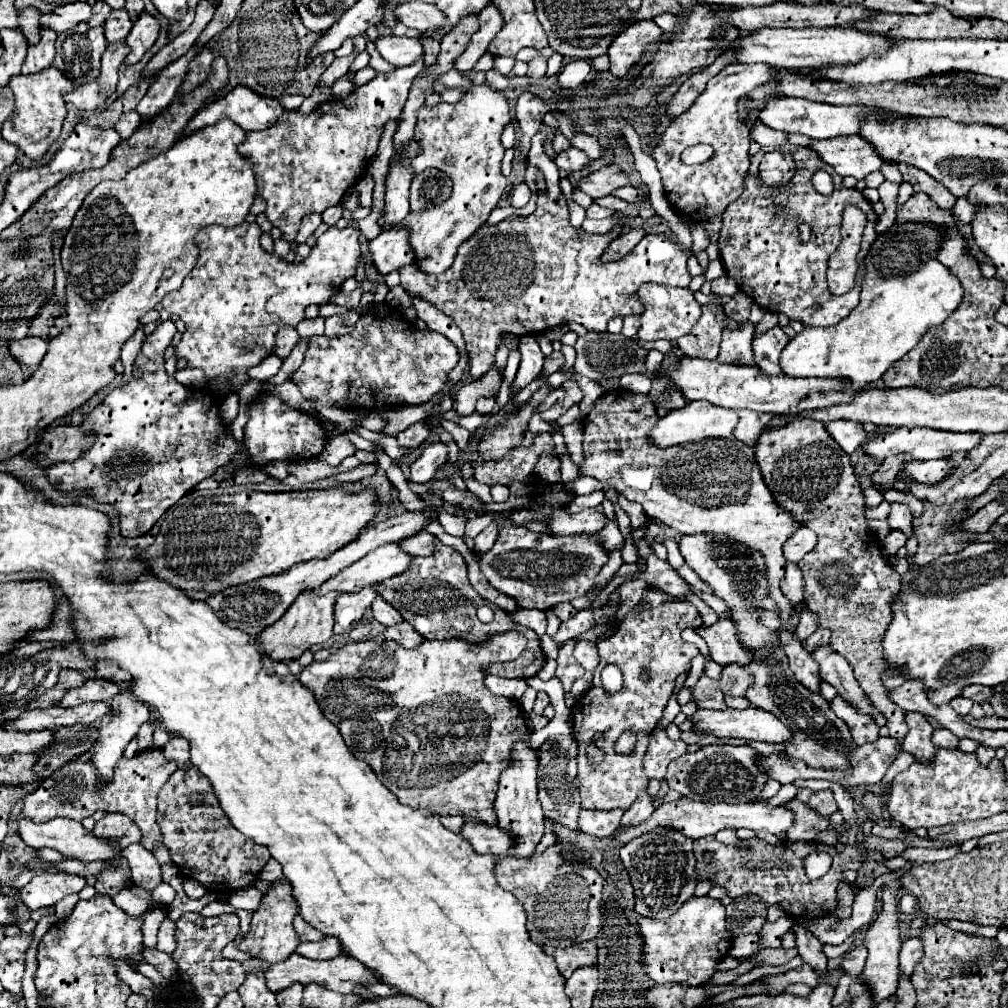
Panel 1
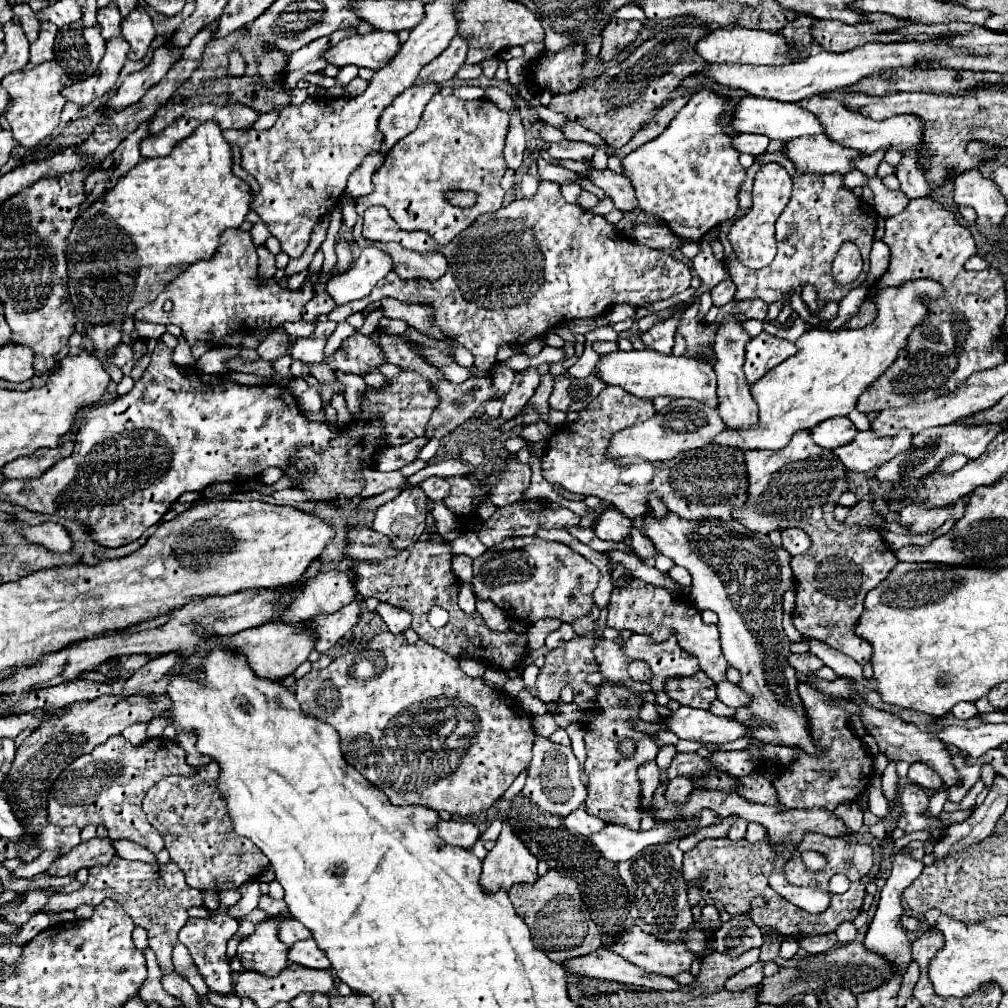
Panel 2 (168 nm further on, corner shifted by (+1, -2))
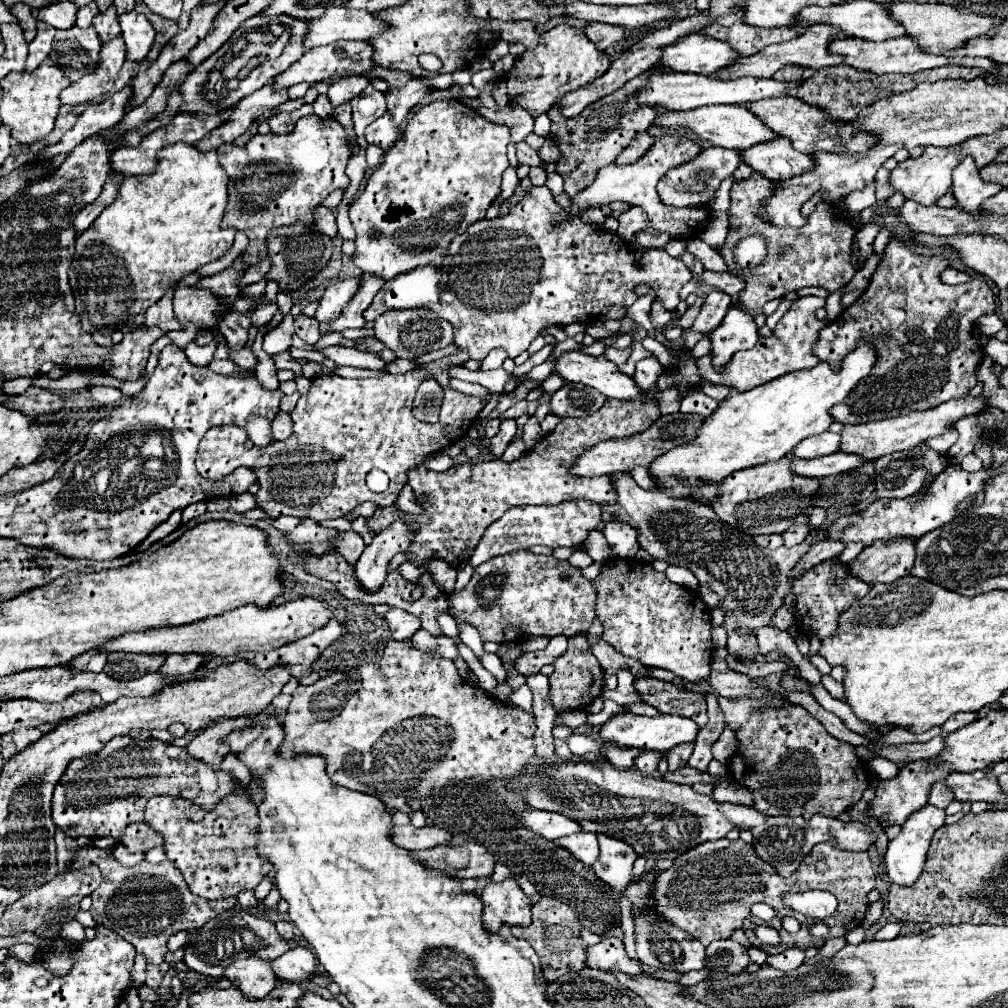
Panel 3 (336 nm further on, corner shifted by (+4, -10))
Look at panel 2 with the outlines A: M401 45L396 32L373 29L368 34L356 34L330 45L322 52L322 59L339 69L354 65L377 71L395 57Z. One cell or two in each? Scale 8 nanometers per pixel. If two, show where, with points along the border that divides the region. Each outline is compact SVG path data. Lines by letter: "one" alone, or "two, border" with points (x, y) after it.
A: one

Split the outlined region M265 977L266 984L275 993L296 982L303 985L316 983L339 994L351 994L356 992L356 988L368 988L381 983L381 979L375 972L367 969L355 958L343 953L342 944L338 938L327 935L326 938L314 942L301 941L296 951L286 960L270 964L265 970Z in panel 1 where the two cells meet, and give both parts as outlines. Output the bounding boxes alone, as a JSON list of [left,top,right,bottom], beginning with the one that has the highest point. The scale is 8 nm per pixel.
[[295,935,343,960],[265,951,381,994]]

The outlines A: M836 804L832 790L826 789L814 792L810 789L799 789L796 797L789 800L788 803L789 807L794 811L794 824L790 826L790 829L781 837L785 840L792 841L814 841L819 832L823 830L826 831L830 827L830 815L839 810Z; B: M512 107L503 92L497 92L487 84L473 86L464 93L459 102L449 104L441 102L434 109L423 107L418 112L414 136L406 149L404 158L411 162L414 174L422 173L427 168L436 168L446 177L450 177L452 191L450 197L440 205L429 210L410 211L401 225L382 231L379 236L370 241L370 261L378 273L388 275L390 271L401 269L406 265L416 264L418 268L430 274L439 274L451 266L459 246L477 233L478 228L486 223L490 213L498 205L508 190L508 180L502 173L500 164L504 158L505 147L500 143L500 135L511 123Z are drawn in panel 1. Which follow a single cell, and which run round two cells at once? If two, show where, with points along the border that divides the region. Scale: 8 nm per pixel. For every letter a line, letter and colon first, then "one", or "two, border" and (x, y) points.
A: two, border (795, 799), (810, 807), (819, 816), (828, 819)
B: two, border (400, 225), (405, 226), (409, 230), (409, 244), (415, 255), (415, 263)

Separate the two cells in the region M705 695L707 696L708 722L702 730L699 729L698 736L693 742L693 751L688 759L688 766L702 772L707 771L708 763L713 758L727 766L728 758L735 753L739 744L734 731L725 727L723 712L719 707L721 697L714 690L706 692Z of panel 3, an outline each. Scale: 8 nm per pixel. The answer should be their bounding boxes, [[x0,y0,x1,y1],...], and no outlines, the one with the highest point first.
[[688,690,725,772],[712,727,739,766]]

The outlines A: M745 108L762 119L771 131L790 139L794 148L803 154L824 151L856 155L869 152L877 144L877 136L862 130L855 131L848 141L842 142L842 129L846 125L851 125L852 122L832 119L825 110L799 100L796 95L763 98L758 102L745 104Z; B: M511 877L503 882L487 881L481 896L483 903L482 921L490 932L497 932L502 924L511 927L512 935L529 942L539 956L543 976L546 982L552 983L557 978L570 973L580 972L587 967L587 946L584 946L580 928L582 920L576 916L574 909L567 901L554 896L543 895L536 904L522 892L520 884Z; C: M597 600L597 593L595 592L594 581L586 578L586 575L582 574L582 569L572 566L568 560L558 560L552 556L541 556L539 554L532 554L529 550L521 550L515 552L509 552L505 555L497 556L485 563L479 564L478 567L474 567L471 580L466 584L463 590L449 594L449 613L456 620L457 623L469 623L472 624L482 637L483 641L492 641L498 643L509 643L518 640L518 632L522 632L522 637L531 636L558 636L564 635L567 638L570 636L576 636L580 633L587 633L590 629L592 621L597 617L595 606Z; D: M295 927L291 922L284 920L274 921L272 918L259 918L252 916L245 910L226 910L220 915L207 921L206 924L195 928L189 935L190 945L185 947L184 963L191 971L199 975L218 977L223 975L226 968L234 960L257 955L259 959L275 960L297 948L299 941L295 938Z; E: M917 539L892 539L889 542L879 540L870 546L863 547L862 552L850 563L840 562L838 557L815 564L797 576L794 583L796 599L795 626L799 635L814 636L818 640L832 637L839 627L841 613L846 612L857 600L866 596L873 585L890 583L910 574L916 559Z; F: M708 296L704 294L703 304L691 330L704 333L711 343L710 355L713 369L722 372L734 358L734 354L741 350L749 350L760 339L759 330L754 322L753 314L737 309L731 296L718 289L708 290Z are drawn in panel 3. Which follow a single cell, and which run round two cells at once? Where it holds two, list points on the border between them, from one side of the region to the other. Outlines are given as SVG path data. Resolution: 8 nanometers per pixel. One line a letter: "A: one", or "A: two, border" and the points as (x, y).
A: one
B: two, border (533, 904), (530, 908), (530, 922), (524, 926), (514, 924), (511, 927)
C: one
D: two, border (275, 921), (275, 929), (285, 939), (295, 938)
E: two, border (847, 565), (847, 569), (852, 574), (872, 585)
F: two, border (734, 305), (727, 310), (726, 315), (719, 324), (707, 335)

